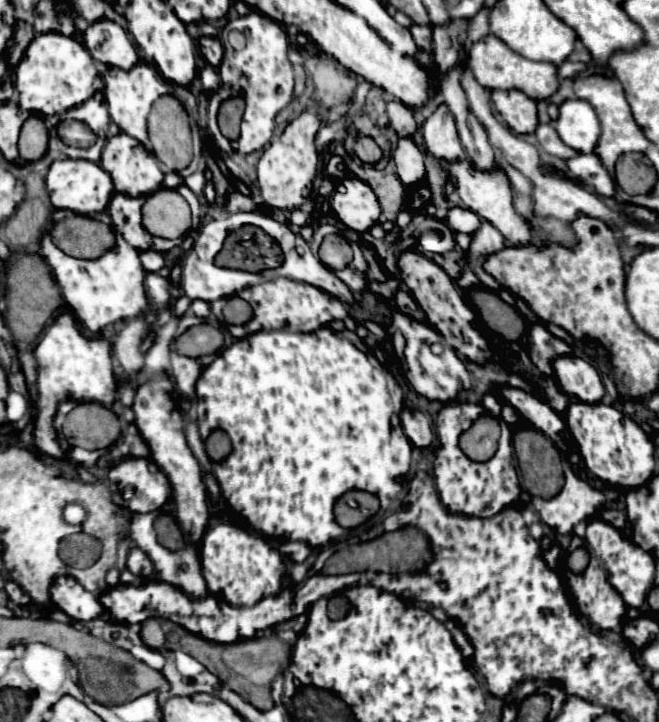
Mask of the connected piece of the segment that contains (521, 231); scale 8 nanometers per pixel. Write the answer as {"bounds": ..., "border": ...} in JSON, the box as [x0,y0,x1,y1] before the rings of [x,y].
{"bounds":[449,159,531,247],"border":[[[461,159],[461,161],[449,165],[449,173],[457,185],[457,195],[461,199],[463,209],[469,209],[477,217],[489,221],[509,241],[509,245],[523,247],[523,245],[531,243],[531,227],[521,215],[517,215],[517,211],[513,207],[511,185],[499,167],[497,167],[497,171],[489,171],[489,175],[481,175],[481,171],[473,171],[473,167],[469,167],[469,161]]]}

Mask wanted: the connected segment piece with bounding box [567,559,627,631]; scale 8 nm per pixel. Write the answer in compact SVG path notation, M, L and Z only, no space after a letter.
M591 559L581 575L569 573L567 583L579 611L589 617L593 627L609 631L623 623L627 611L625 601L617 591L613 591L613 587L609 587L605 571L601 571L601 563L597 563L597 559Z

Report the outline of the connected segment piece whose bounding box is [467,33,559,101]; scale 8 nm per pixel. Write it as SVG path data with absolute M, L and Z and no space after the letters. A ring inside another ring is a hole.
M491 33L471 45L471 49L467 53L467 65L473 73L473 77L477 79L477 83L491 91L493 89L519 89L525 95L529 95L531 99L541 101L541 99L551 97L559 87L557 67L553 63L539 63L539 61L525 59L519 53L511 51L501 39L497 39Z

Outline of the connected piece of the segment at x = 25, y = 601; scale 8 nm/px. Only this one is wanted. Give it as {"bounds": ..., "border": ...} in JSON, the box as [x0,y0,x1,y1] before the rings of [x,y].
{"bounds":[5,583,31,605],"border":[[[7,583],[7,585],[5,585],[5,591],[7,591],[9,599],[11,599],[15,605],[31,605],[31,603],[29,603],[29,595],[25,595],[25,591],[21,591],[21,587],[17,587],[17,583]]]}

